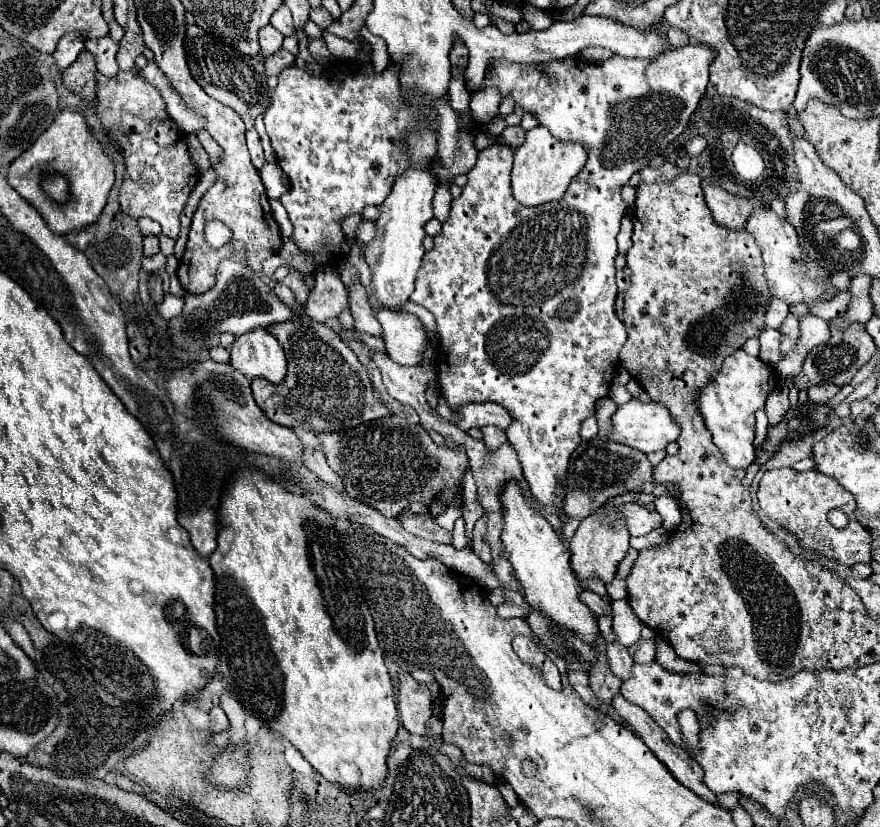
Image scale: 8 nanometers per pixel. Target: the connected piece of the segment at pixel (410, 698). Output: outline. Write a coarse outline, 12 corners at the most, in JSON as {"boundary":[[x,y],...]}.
{"boundary":[[399,673],[399,715],[413,735],[427,733],[431,695],[409,673]]}

